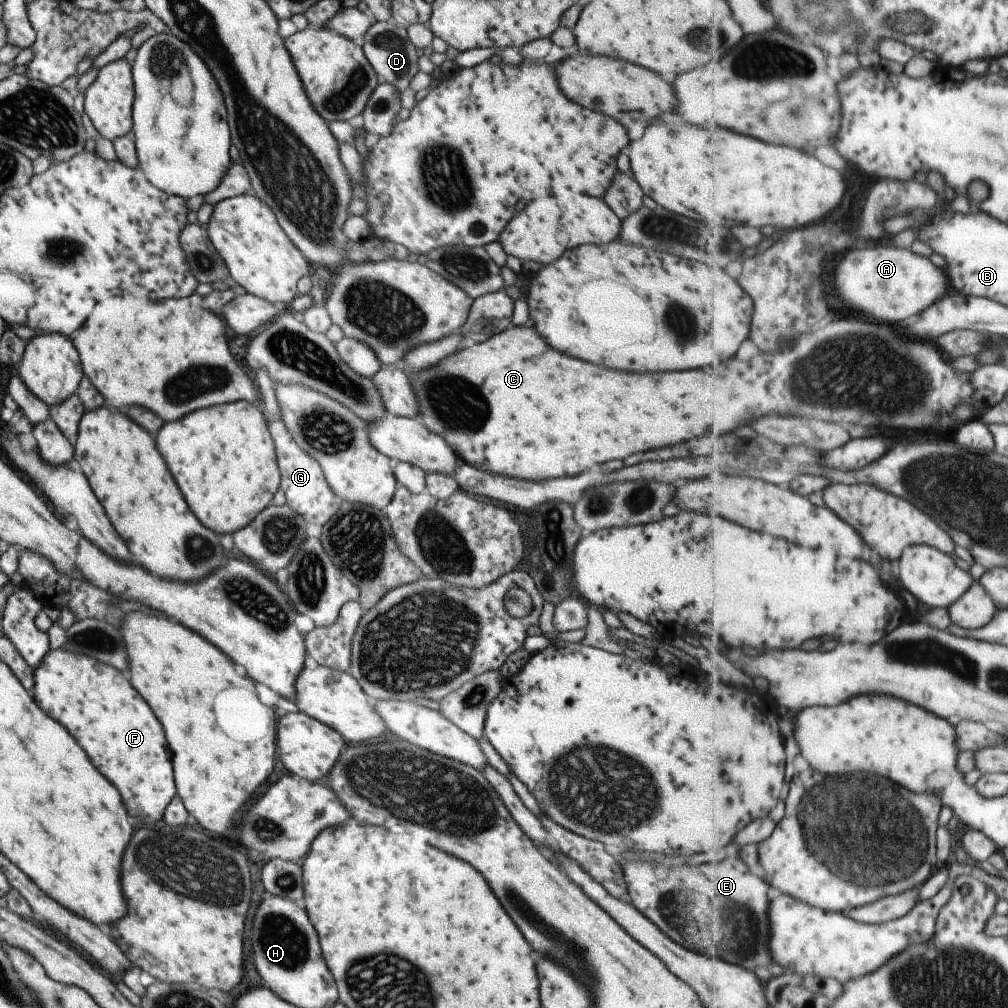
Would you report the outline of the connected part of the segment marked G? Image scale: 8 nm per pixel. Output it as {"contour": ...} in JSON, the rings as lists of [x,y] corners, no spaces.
{"contour":[[[270,422],[269,432],[271,432],[271,438],[275,442],[275,454],[277,454],[280,472],[278,487],[284,492],[286,506],[300,515],[306,524],[323,526],[325,522],[329,521],[331,514],[337,511],[340,506],[340,499],[328,487],[319,464],[297,446],[293,437],[283,426],[283,422]]]}

